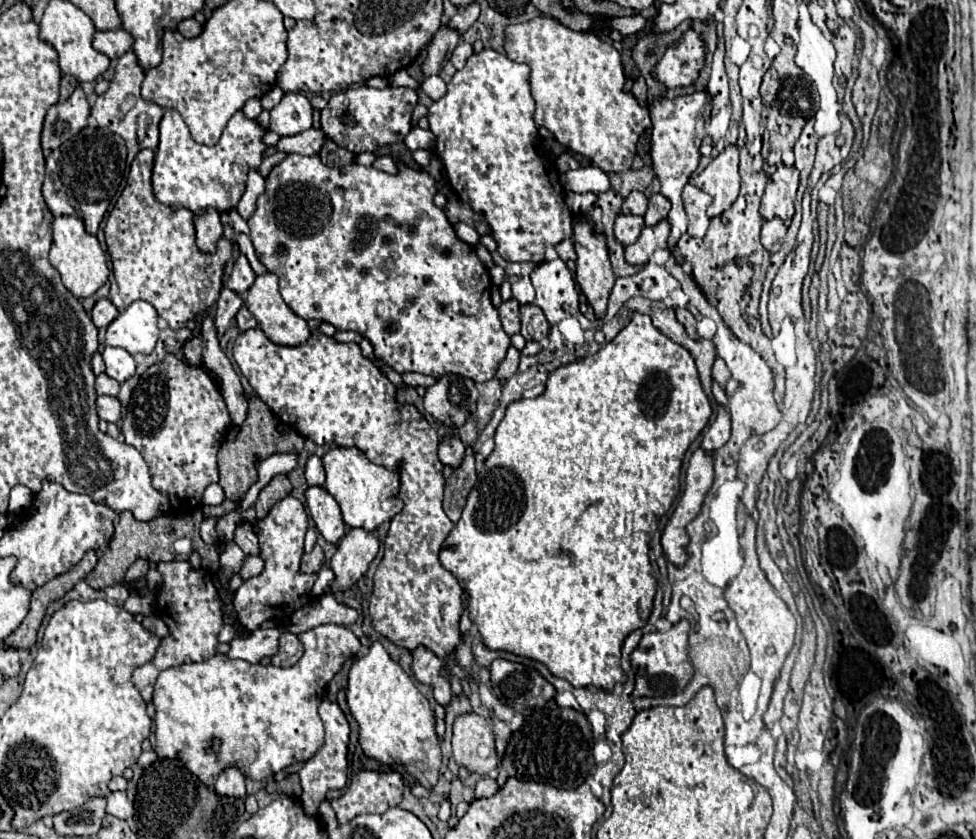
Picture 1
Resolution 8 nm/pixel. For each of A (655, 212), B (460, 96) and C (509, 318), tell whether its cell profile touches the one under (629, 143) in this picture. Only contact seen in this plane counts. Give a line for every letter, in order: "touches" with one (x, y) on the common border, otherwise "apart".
A: apart
B: touches (529, 84)
C: apart

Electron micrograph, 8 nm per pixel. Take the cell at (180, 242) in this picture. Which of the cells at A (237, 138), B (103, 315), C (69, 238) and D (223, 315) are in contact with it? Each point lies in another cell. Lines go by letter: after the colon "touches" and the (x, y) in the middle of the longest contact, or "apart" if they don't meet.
A: touches (155, 195)
B: touches (113, 304)
C: touches (110, 269)
D: touches (218, 297)

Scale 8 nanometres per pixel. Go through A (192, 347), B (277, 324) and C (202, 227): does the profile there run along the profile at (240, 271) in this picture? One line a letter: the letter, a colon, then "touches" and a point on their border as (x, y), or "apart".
A: apart
B: touches (250, 285)
C: apart

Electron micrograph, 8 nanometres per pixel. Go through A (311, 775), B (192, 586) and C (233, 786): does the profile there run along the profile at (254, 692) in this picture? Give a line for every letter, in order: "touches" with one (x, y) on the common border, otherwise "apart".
A: touches (323, 729)
B: touches (177, 665)
C: touches (227, 767)

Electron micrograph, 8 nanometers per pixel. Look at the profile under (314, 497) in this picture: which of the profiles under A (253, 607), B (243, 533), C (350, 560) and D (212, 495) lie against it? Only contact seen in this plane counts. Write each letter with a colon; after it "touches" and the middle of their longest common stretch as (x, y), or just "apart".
A: touches (307, 512)
B: apart
C: touches (342, 537)
D: apart

